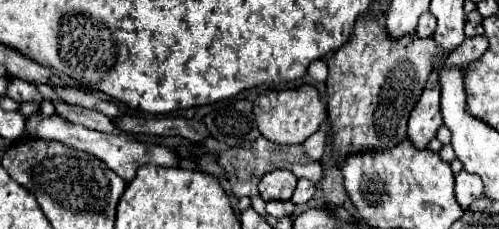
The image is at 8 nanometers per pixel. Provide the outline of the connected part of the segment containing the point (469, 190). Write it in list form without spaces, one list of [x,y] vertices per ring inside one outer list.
[[[466,170],[456,174],[456,200],[466,210],[472,200],[476,200],[482,194],[482,182],[476,178],[476,174],[468,174]]]

